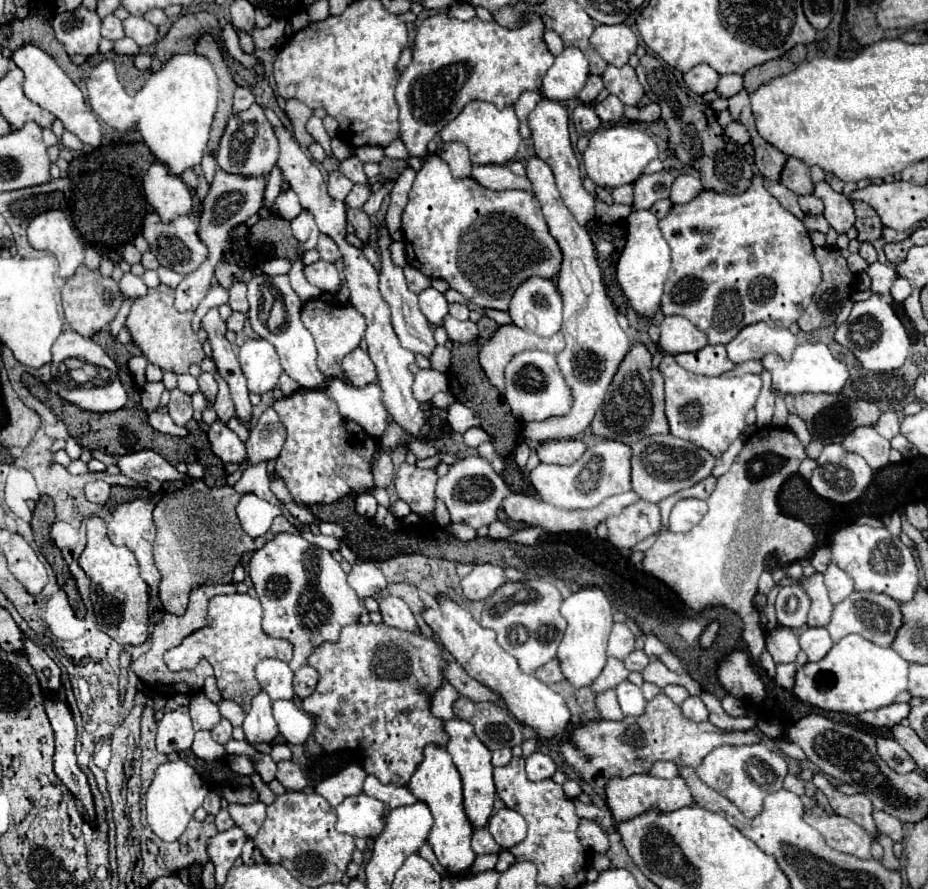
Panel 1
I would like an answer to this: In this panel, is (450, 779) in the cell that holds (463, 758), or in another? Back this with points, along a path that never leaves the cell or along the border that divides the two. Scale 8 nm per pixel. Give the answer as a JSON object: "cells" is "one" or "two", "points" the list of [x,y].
{"cells":"two","points":[[446,748],[452,756],[452,761],[462,778],[465,812],[468,815],[468,819],[472,821],[475,830]]}

